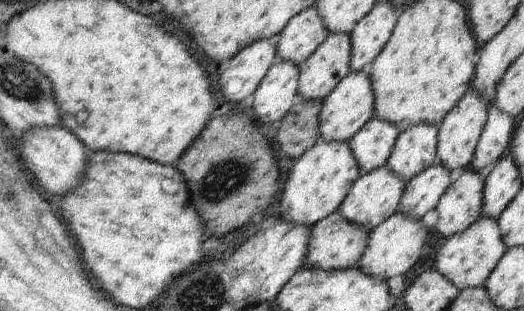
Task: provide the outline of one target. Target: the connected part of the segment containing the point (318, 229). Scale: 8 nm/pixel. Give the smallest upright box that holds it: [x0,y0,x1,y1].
[304,212,369,270]

